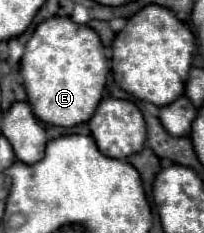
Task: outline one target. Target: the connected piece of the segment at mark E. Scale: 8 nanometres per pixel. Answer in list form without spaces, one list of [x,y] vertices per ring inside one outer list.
[[[50,17],[42,21],[26,43],[20,75],[28,93],[28,103],[42,123],[74,127],[86,123],[102,99],[108,65],[98,33],[86,25],[76,25],[70,17]]]

